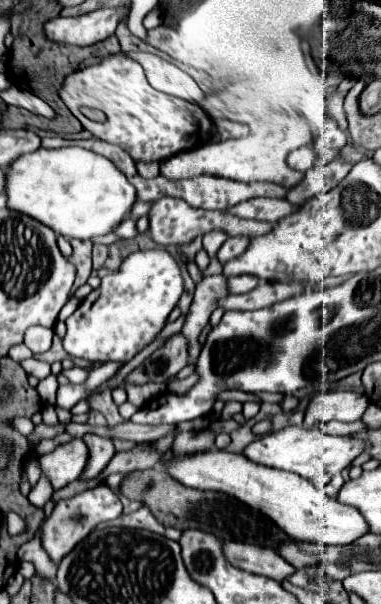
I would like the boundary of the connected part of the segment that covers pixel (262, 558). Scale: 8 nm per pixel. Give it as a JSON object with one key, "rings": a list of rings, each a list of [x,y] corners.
{"rings":[[[223,540],[223,552],[225,552],[225,558],[235,568],[247,570],[251,574],[261,574],[261,576],[273,578],[277,582],[283,582],[289,574],[295,572],[295,568],[291,568],[291,564],[287,564],[271,548],[233,542],[233,540]]]}

